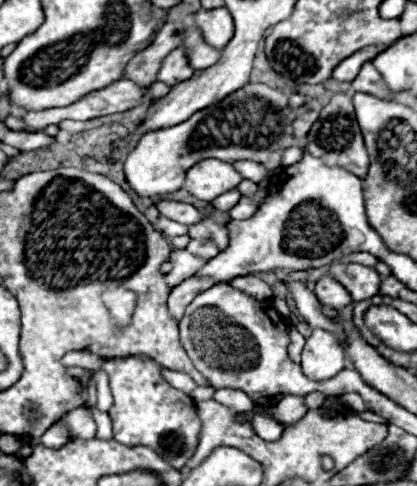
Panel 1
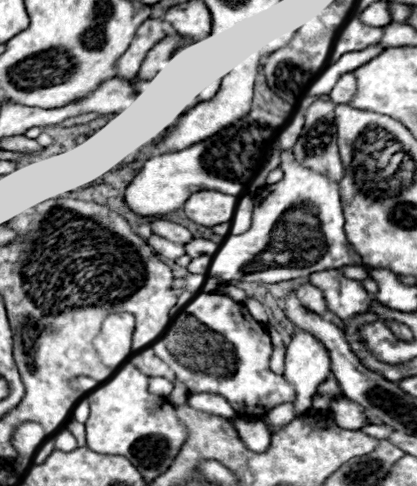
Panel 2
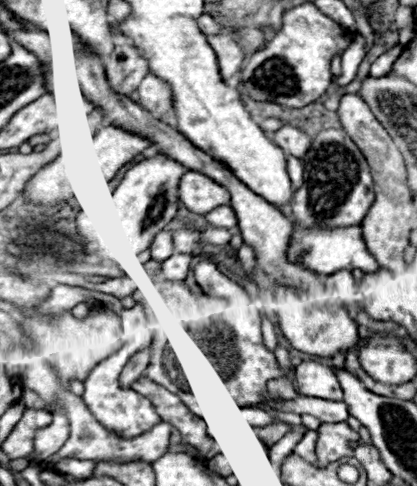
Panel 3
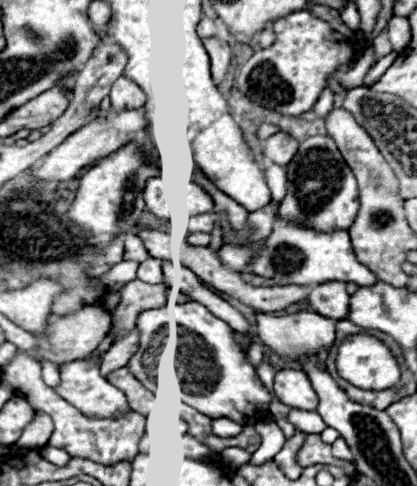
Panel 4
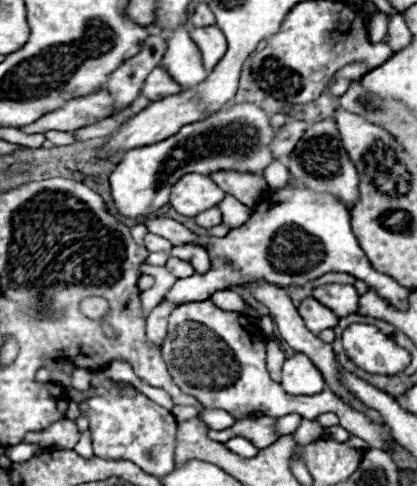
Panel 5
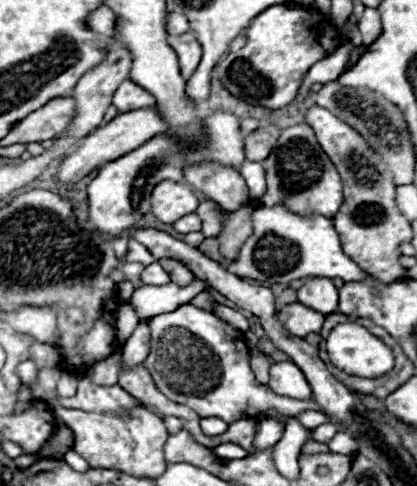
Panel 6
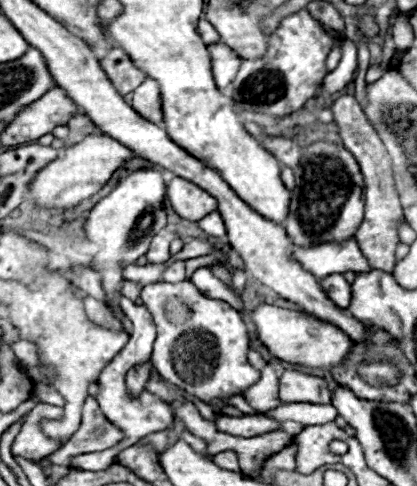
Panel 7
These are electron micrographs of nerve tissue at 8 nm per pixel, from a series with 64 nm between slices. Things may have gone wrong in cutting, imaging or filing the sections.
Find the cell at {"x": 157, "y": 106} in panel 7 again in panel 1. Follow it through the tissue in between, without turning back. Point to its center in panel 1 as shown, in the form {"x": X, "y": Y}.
{"x": 175, "y": 69}

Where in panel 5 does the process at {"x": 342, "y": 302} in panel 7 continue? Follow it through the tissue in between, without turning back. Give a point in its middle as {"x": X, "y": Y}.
{"x": 343, "y": 299}

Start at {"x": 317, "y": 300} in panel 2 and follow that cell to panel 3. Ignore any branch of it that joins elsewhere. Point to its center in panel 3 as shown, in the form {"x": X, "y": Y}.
{"x": 319, "y": 330}

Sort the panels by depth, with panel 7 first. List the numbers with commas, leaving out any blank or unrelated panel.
7, 3, 4, 6, 5, 1, 2

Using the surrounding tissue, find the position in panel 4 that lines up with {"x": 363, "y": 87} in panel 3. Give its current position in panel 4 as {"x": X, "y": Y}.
{"x": 353, "y": 98}

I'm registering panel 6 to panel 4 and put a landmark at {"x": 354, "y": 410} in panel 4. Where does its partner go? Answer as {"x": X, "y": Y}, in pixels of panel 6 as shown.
{"x": 352, "y": 403}

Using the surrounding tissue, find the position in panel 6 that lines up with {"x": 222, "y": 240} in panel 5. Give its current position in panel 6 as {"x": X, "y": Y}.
{"x": 203, "y": 245}

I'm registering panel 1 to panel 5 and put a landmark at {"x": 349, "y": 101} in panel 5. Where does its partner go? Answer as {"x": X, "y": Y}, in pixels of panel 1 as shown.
{"x": 362, "y": 82}

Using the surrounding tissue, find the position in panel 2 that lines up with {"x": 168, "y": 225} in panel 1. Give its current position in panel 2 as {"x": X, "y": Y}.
{"x": 165, "y": 249}

